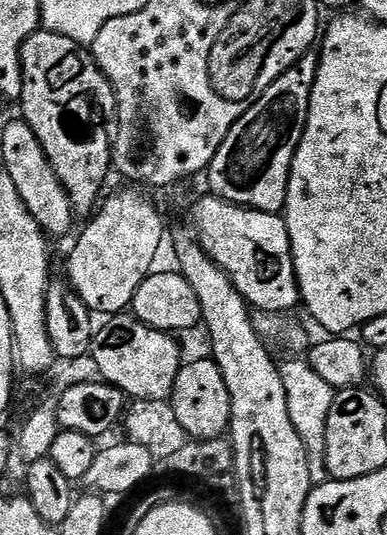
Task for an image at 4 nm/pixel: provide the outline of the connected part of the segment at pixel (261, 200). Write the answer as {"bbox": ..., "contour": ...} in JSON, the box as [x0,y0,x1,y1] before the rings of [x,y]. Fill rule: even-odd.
{"bbox":[207,55,318,214],"contour":[[[306,55],[297,60],[231,127],[227,139],[209,164],[207,178],[214,194],[246,209],[280,214],[285,207],[291,163],[307,127],[311,91],[317,78],[318,58]]]}

